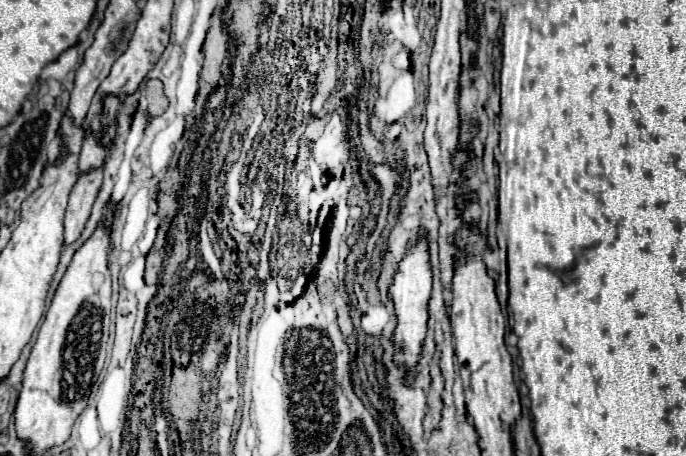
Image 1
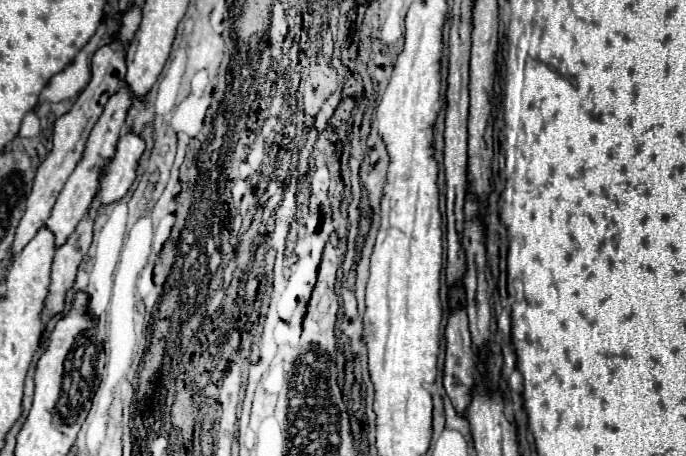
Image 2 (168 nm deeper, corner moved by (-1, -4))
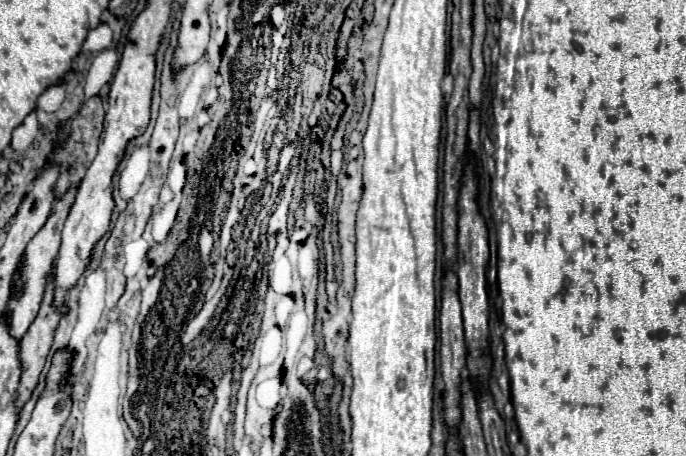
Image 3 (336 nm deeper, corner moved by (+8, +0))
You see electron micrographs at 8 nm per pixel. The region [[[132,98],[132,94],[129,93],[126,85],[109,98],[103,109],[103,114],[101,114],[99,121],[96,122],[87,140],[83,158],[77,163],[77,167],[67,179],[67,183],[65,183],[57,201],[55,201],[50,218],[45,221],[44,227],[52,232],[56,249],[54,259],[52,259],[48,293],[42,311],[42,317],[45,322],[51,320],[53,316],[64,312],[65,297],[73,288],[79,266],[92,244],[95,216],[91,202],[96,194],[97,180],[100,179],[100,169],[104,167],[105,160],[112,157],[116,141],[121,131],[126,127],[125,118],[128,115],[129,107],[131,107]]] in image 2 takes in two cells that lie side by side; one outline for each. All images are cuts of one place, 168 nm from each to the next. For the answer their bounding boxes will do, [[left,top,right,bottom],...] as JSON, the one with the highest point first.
[[44,85,132,249],[42,208,94,322]]

